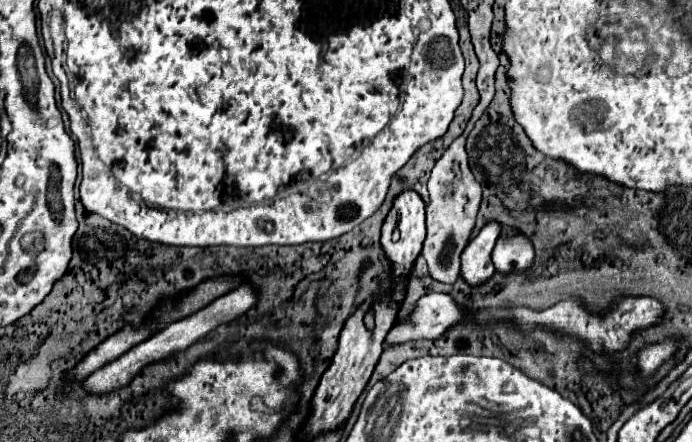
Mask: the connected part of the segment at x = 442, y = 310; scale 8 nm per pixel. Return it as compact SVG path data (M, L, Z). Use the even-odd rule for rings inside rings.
M430 292L426 296L422 296L418 302L416 302L416 308L414 312L406 318L406 320L400 320L386 336L386 340L390 344L400 344L400 342L408 342L408 340L420 340L420 338L426 338L426 340L436 340L438 336L442 336L454 322L460 322L462 320L462 312L460 312L460 306L456 306L456 302L452 298L448 298L448 294L438 294L438 292Z

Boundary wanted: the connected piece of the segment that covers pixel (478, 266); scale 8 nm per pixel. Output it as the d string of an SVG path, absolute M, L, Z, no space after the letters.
M490 220L480 228L476 238L472 238L464 248L460 276L466 278L468 284L476 286L492 276L494 264L490 254L496 244L496 238L500 236L500 230L502 230L502 224L496 220Z

